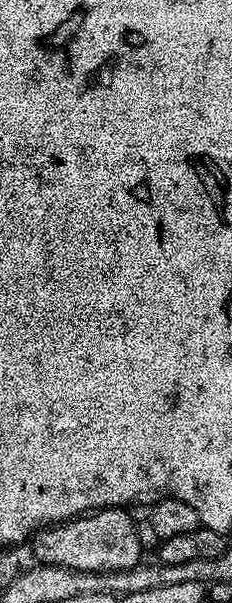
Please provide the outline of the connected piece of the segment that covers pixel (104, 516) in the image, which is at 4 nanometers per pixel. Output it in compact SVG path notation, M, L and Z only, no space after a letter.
M109 508L94 510L90 514L82 514L79 518L72 518L69 522L57 522L44 526L36 531L30 539L32 554L37 563L46 566L65 566L82 572L106 572L107 570L125 570L141 565L142 547L136 531L137 519L131 518L129 511L124 508Z

